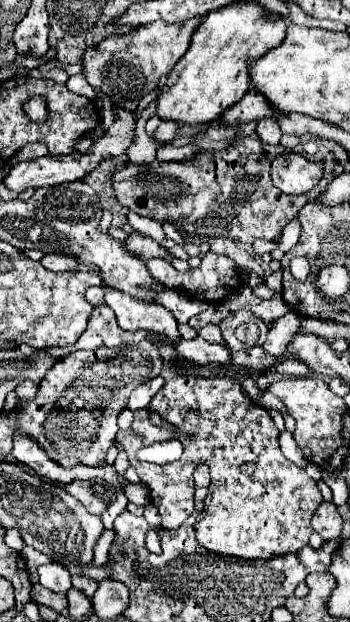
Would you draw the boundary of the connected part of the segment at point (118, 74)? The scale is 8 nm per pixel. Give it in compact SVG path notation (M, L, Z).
M202 16L190 18L186 22L176 22L176 24L166 24L162 20L140 26L138 30L130 32L130 36L110 36L98 44L98 48L90 48L86 56L82 56L80 66L82 66L82 76L86 82L94 88L100 90L102 94L108 94L114 104L122 104L122 108L130 108L134 112L140 104L140 100L150 94L160 78L168 78L172 68L178 64L178 60L186 54L190 36L202 24Z

